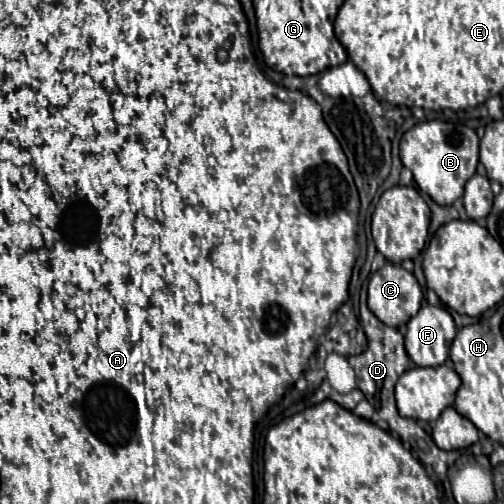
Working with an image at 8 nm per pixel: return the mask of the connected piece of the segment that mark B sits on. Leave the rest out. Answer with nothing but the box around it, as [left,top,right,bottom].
[401,121,479,205]

